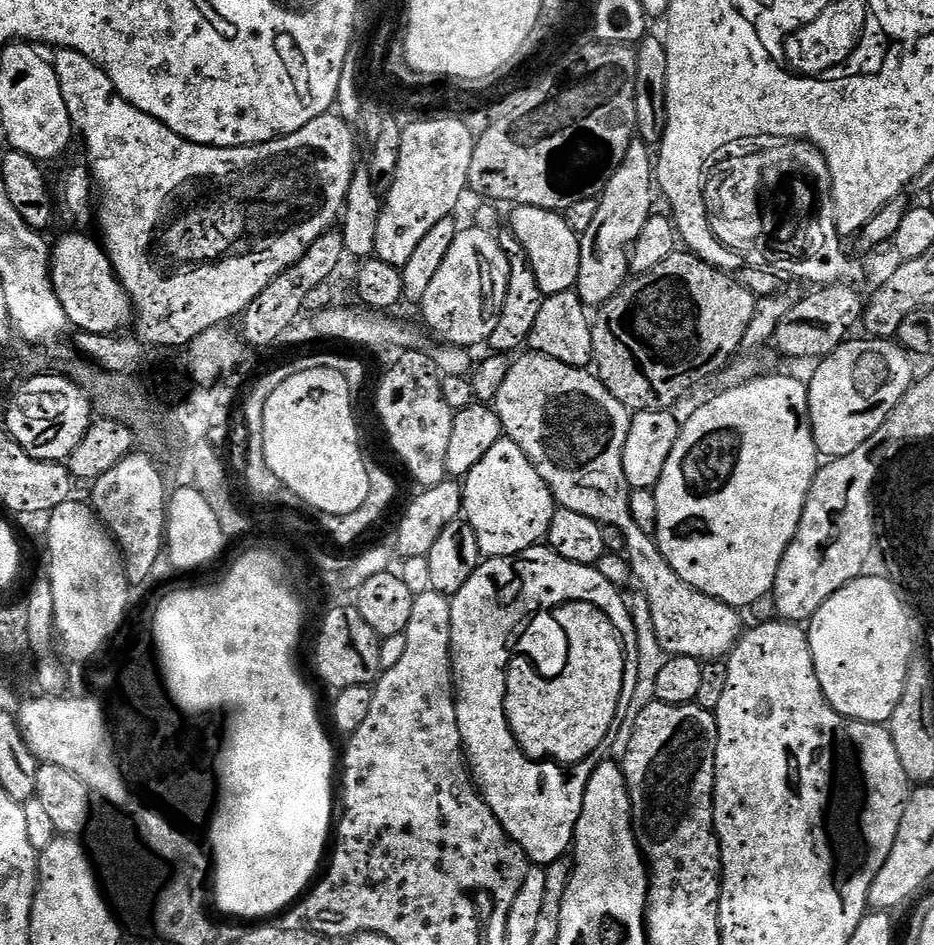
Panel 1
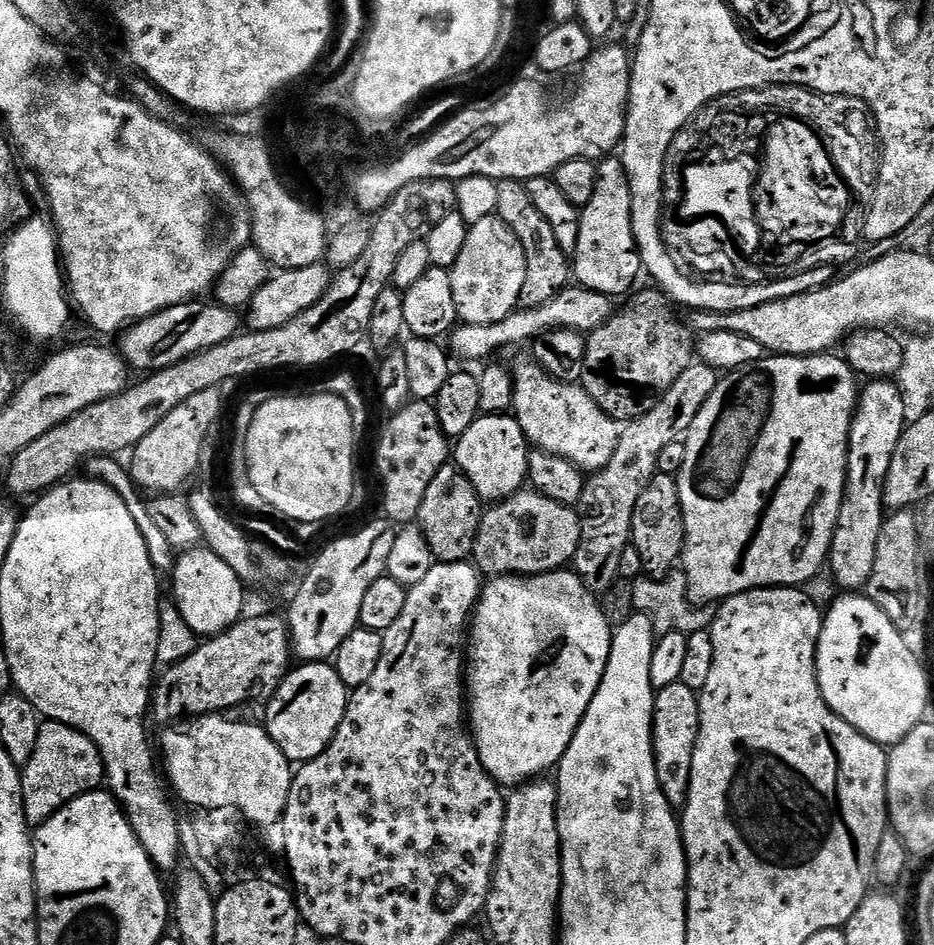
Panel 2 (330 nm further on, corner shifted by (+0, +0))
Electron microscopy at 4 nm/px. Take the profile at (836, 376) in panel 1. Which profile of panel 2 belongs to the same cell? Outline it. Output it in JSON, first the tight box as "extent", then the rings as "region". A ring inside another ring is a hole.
{"extent":[826,380,905,590],"region":[[[874,380],[865,385],[858,396],[856,413],[852,416],[852,429],[848,439],[848,473],[844,483],[844,501],[840,507],[840,517],[834,530],[832,548],[828,551],[826,561],[840,590],[864,590],[870,582],[870,576],[874,571],[874,558],[877,557],[878,534],[886,519],[884,502],[886,474],[890,474],[890,458],[894,458],[898,438],[902,438],[905,429],[905,407],[899,385],[892,380]]]}

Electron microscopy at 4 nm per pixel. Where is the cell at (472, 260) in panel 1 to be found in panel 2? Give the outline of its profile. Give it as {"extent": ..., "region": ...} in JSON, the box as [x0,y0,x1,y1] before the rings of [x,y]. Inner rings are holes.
{"extent":[450,214,526,326],"region":[[[499,214],[487,216],[469,227],[466,246],[462,246],[462,254],[458,254],[458,262],[454,262],[450,271],[454,282],[454,306],[458,306],[458,317],[463,323],[486,326],[490,322],[502,322],[502,318],[517,311],[522,286],[526,283],[526,250],[522,250],[522,242],[514,230],[502,222]]]}

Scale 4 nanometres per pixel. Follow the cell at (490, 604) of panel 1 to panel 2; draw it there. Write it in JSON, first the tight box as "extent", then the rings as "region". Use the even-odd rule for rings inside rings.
{"extent":[466,570,613,786],"region":[[[572,570],[538,573],[535,576],[507,575],[489,579],[480,589],[480,601],[470,617],[470,639],[466,644],[466,712],[470,717],[470,735],[476,742],[482,766],[501,786],[527,784],[545,774],[551,773],[566,754],[594,694],[606,672],[606,662],[610,656],[613,625],[608,625],[608,616],[600,609],[597,597],[580,581]]]}

